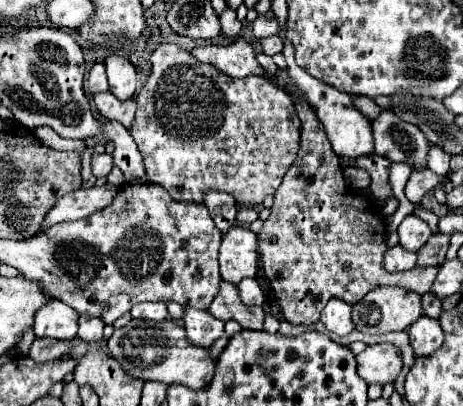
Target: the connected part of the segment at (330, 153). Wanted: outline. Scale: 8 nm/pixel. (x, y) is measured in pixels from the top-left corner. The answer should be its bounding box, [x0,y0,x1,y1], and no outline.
[193,37,405,325]

